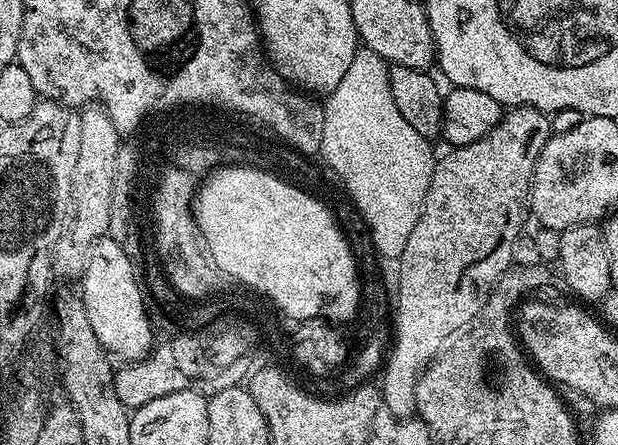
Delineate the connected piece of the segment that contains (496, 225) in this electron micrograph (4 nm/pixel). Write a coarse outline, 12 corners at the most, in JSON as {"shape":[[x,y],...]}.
{"shape":[[548,112],[436,162],[397,260],[389,413],[513,264]]}

